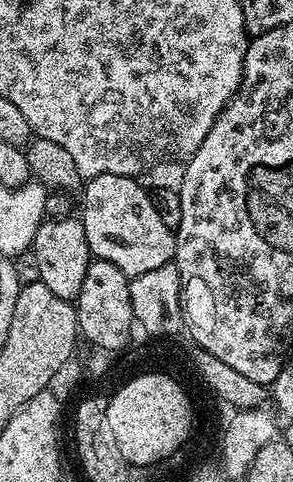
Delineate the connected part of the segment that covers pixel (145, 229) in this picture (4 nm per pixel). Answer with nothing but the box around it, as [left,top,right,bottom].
[80,174,174,279]

